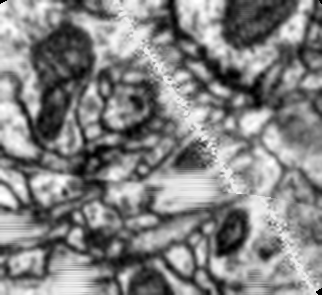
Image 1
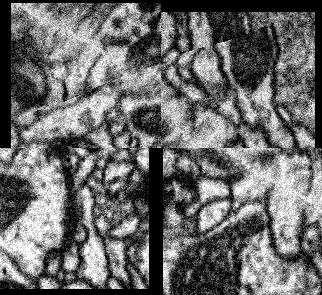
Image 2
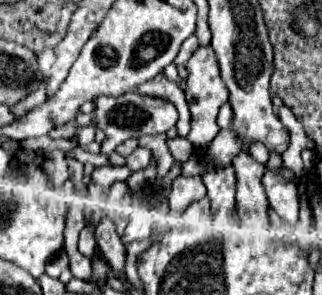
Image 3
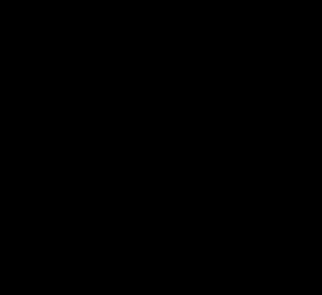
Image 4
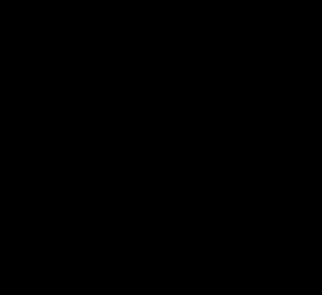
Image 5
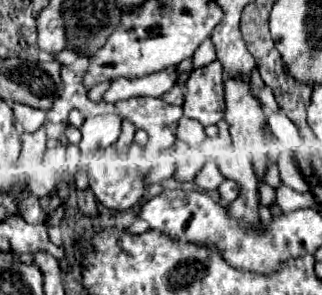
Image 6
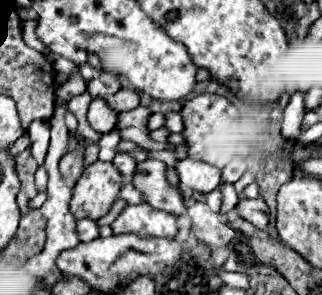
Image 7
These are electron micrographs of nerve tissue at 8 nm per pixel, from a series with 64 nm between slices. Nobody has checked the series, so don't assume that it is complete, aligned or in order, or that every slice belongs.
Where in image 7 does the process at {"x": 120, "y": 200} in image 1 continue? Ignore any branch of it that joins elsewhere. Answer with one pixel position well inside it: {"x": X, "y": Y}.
{"x": 93, "y": 193}

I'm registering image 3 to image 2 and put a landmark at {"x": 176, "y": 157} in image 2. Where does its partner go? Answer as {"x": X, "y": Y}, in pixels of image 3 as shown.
{"x": 151, "y": 158}

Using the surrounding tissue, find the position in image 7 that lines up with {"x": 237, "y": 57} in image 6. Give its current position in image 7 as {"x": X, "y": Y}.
{"x": 57, "y": 215}

